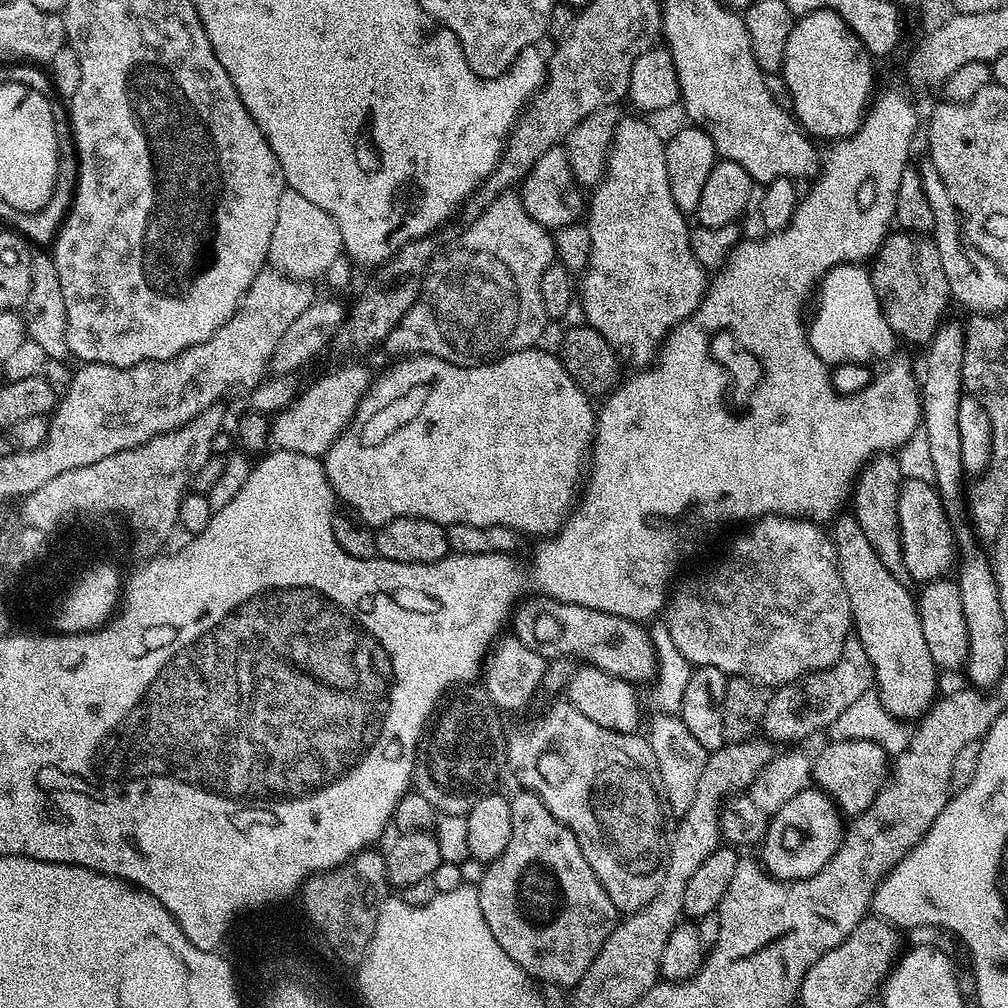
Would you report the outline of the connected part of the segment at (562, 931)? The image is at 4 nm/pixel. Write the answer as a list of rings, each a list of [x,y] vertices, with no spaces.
[[[520,790],[517,793],[517,796],[511,797],[510,843],[497,860],[485,867],[488,869],[484,877],[478,881],[482,918],[486,918],[486,926],[490,926],[494,938],[498,938],[498,946],[502,946],[502,950],[506,950],[506,954],[518,962],[527,976],[541,985],[557,984],[568,990],[586,974],[606,938],[610,938],[616,929],[618,911],[583,857],[578,838],[571,829],[550,814],[548,807],[533,792]]]

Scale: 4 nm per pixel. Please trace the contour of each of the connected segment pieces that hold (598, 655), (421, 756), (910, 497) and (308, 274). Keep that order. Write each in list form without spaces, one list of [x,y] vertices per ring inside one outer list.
[[[530,596],[517,603],[510,617],[510,632],[517,640],[530,646],[530,650],[542,654],[545,661],[572,657],[577,662],[629,682],[651,681],[655,677],[656,647],[643,623],[549,596]]]
[[[469,682],[461,684],[447,693],[446,699],[439,705],[438,711],[435,713],[434,719],[431,721],[430,727],[425,731],[420,747],[416,754],[416,771],[414,773],[414,788],[422,794],[422,798],[426,798],[426,802],[430,802],[430,806],[436,808],[437,813],[448,816],[460,816],[459,818],[467,817],[469,810],[474,806],[474,802],[478,802],[478,798],[489,795],[493,791],[492,788],[496,784],[496,779],[500,776],[500,768],[502,772],[502,765],[506,760],[506,728],[500,725],[502,713],[497,708],[495,702],[488,697],[487,690],[484,689],[479,683]]]
[[[905,479],[898,494],[898,522],[900,523],[900,541],[902,554],[911,579],[919,582],[939,580],[953,571],[958,556],[956,540],[952,537],[950,513],[944,507],[939,492],[931,483]]]
[[[286,190],[282,198],[278,198],[278,222],[274,222],[268,251],[271,267],[277,272],[293,276],[295,280],[315,281],[315,276],[323,277],[327,273],[330,262],[342,254],[343,246],[342,234],[338,234],[338,226],[326,210],[291,190]]]

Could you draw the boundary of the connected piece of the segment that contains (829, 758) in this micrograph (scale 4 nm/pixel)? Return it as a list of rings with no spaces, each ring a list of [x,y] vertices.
[[[832,740],[820,753],[815,753],[812,762],[815,787],[825,792],[848,818],[855,818],[868,810],[889,775],[889,753],[881,744],[869,740]]]

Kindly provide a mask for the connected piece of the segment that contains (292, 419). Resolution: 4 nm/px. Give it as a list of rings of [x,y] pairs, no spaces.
[[[348,364],[345,368],[336,368],[333,372],[326,373],[275,415],[272,426],[275,447],[282,452],[324,457],[330,446],[334,446],[336,440],[347,430],[348,423],[354,418],[373,379],[373,373],[368,373],[360,364]]]

